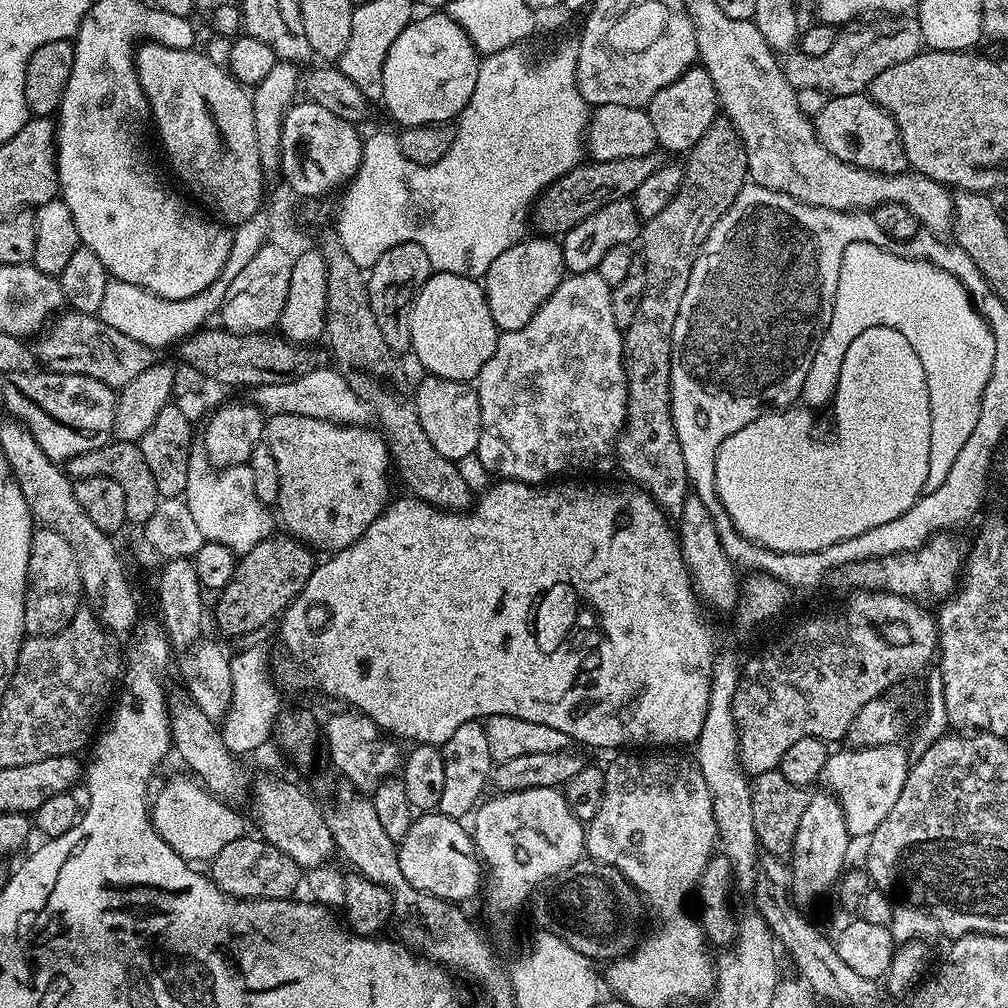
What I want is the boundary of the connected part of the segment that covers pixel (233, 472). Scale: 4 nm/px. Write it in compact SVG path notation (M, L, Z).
M251 463L236 464L232 468L212 470L209 473L208 496L191 497L188 500L190 514L194 514L194 522L198 522L198 530L202 530L205 540L218 542L242 558L247 552L254 550L258 542L273 535L273 509L267 508L269 505L255 490L255 474Z

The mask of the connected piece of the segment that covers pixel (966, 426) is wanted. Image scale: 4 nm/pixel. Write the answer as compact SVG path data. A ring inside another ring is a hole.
M854 242L850 246L846 246L846 250L842 254L842 262L840 263L840 277L838 278L838 290L836 291L834 306L832 307L832 317L824 331L824 339L820 341L818 350L814 354L814 362L810 366L810 374L806 374L802 400L812 410L817 410L816 408L822 407L823 404L824 407L831 405L833 398L836 396L838 374L842 374L842 362L846 359L846 350L850 350L850 345L854 343L854 338L858 338L858 334L862 334L867 328L877 326L898 330L898 334L902 334L906 338L906 342L910 342L910 346L914 346L914 350L920 353L922 370L928 372L928 393L930 394L930 470L926 470L924 494L934 494L934 490L938 490L938 486L942 486L942 482L946 482L946 474L949 473L950 466L954 466L954 458L958 458L958 450L962 450L962 445L966 443L966 438L970 438L970 434L978 422L982 390L986 390L986 382L990 382L990 370L994 362L994 336L988 323L980 317L980 313L976 311L976 307L972 304L972 297L964 289L962 282L958 278L954 278L951 270L940 268L937 264L929 264L923 258L909 258L903 254L895 256L894 253L895 251L879 248L870 242Z

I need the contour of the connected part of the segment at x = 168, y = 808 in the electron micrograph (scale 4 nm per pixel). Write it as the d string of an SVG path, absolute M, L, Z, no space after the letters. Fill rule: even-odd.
M195 779L172 780L160 792L160 797L150 804L152 824L157 834L168 843L179 856L189 862L211 861L222 850L222 846L241 835L242 829L236 823L240 816L223 800L217 800L207 788Z

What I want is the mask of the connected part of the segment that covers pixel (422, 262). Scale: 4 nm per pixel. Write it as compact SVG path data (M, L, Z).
M402 242L372 265L367 273L368 297L370 298L370 310L374 310L374 318L378 322L378 330L382 330L382 338L386 346L393 348L397 354L404 354L412 347L410 338L410 314L412 313L412 299L416 297L416 291L422 287L434 269L430 258L426 258L426 250L414 242Z

